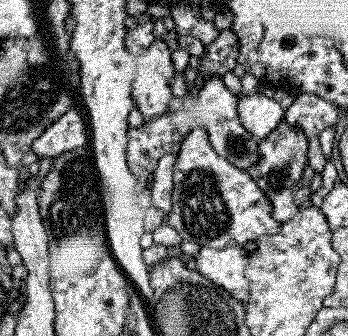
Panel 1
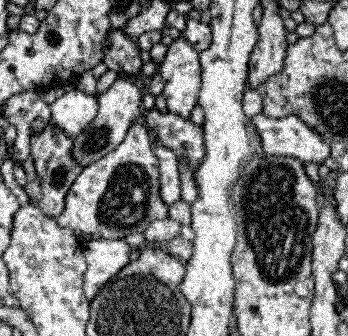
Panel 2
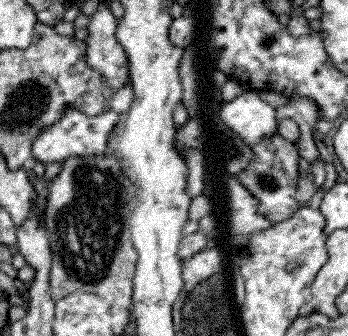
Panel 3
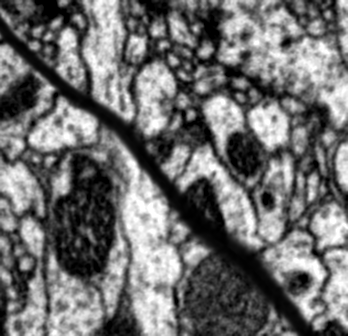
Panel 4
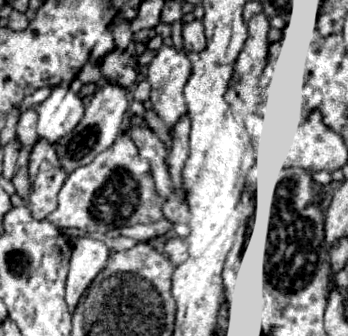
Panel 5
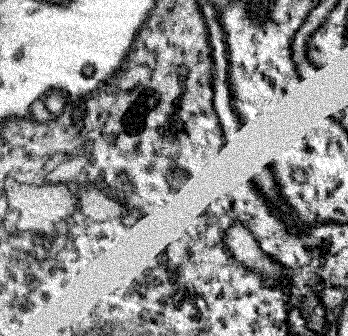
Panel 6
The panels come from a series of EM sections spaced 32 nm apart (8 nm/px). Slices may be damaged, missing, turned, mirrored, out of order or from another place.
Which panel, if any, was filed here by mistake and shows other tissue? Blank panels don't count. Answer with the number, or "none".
6

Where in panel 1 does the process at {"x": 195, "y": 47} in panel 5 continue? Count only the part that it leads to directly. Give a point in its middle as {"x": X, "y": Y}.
{"x": 140, "y": 39}

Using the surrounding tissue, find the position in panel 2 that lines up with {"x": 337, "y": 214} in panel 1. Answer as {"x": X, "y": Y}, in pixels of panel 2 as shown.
{"x": 2, "y": 210}

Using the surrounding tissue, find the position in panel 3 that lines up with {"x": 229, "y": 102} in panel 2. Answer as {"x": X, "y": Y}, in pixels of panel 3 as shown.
{"x": 147, "y": 98}

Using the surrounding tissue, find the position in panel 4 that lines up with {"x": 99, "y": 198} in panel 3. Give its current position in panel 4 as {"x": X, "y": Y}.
{"x": 93, "y": 187}

